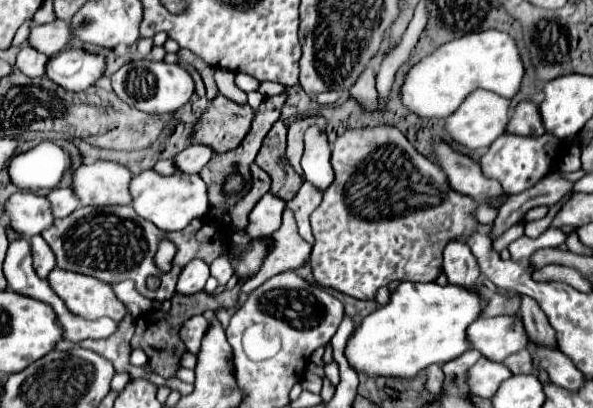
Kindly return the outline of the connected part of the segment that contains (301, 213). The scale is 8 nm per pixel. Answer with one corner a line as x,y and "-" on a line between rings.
304,182
300,192
294,196
294,200
288,202
288,208
294,212
296,224
298,224
298,232
306,242
314,242
312,230
310,230
310,214
318,208
318,204
322,202
322,192
318,188
314,188
310,182

